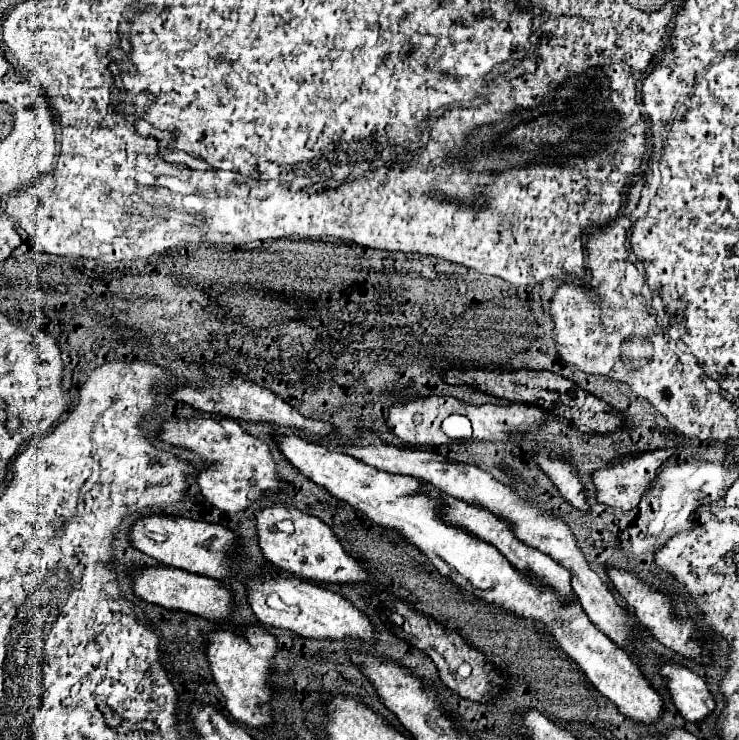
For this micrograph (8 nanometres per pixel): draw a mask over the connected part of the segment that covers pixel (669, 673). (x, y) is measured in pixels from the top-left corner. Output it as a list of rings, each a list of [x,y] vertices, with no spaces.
[[[664,664],[662,676],[668,680],[674,704],[686,722],[698,724],[714,712],[716,702],[702,676],[678,664]]]

